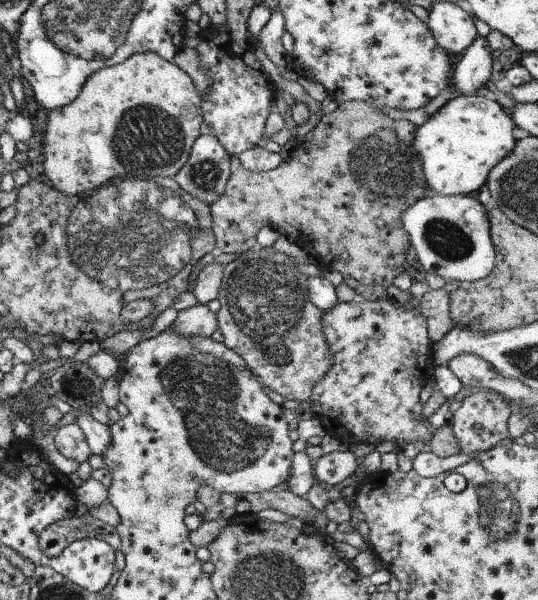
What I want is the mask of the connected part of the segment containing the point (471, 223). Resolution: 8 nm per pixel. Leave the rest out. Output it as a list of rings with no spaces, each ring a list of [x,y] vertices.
[[[433,194],[415,202],[401,217],[416,249],[416,264],[423,272],[438,274],[445,281],[477,281],[495,268],[495,247],[491,240],[487,206],[467,195]]]

